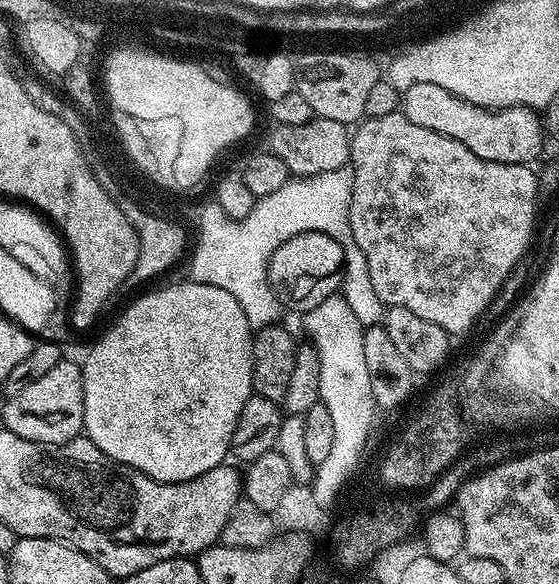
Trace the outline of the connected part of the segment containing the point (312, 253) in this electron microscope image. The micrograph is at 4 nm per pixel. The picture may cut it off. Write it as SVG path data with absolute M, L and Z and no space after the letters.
M303 233L286 239L276 248L268 264L268 282L285 310L293 309L297 315L303 315L341 288L343 272L344 252L330 235Z

